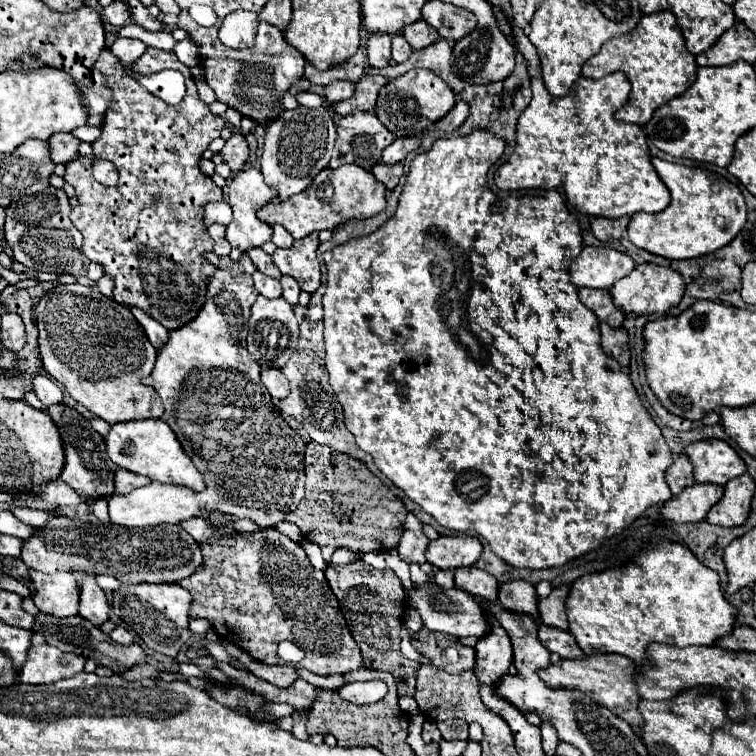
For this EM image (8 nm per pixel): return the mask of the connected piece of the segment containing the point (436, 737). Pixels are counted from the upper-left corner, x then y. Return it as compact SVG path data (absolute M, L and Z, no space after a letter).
M425 720L423 724L423 740L425 742L441 742L441 732L435 726L435 720Z

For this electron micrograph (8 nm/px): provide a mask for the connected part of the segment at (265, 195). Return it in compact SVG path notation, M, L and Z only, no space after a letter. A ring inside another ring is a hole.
M245 168L245 170L237 172L237 176L231 180L231 184L229 184L229 204L233 208L233 220L227 226L227 240L233 246L233 250L229 254L229 258L233 262L237 262L241 258L241 254L247 252L249 248L259 248L259 246L263 246L271 238L271 232L273 232L271 226L265 224L265 222L259 222L255 214L257 214L257 210L261 206L265 206L275 196L277 196L275 190L269 188L263 182L263 174L257 168Z

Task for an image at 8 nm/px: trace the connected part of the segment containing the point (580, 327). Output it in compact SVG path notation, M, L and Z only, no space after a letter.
M473 132L469 136L463 138L449 138L449 140L437 140L433 144L433 148L429 152L417 154L409 166L409 174L407 180L403 184L403 192L399 196L399 206L393 214L393 218L389 218L379 230L375 230L373 234L365 236L365 238L353 238L341 246L335 246L327 252L323 252L323 260L327 266L327 290L325 290L325 298L323 298L323 308L325 308L325 366L329 370L329 384L333 388L333 392L337 396L341 396L341 406L345 408L345 426L349 428L349 432L355 436L355 442L361 450L369 452L375 460L375 466L397 486L401 488L413 502L417 502L425 512L429 512L443 528L453 530L453 532L473 532L483 536L493 554L497 558L501 558L503 562L507 562L509 566L515 568L529 568L529 570L543 570L543 568L555 568L555 566L563 566L591 550L597 550L605 540L613 538L615 534L621 534L629 524L633 524L649 506L653 504L661 504L673 498L667 482L665 482L665 470L673 464L673 454L669 450L669 446L665 444L665 438L659 430L659 426L653 422L651 414L645 410L645 406L639 400L639 394L629 378L629 374L619 366L617 360L609 358L603 348L601 348L601 336L599 336L599 320L595 316L593 310L589 310L587 306L581 304L579 296L577 296L577 288L571 284L569 278L569 268L573 264L573 260L577 258L577 254L583 248L583 240L581 240L581 230L577 224L575 214L569 210L567 202L565 202L565 194L561 194L561 190L551 190L545 196L529 195L528 190L521 191L500 191L497 196L489 190L487 186L487 172L489 168L499 160L499 156L505 150L505 142L501 142L501 138L489 134L489 132Z

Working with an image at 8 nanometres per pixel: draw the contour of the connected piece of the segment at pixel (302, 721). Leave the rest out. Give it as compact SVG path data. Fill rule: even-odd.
M308 711L295 712L293 715L293 728L291 733L295 738L308 741L310 735L306 731L306 722L308 720L308 715L298 715L298 714L309 714Z

